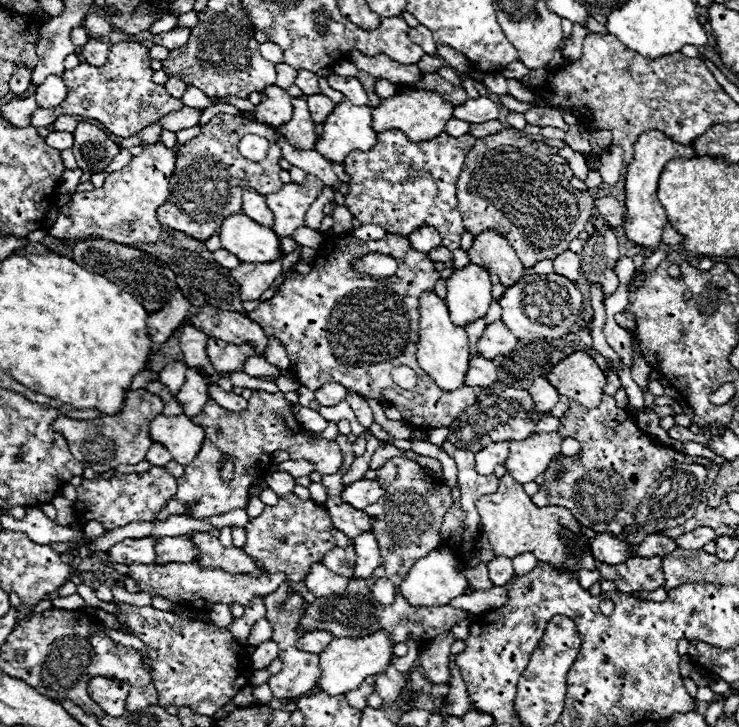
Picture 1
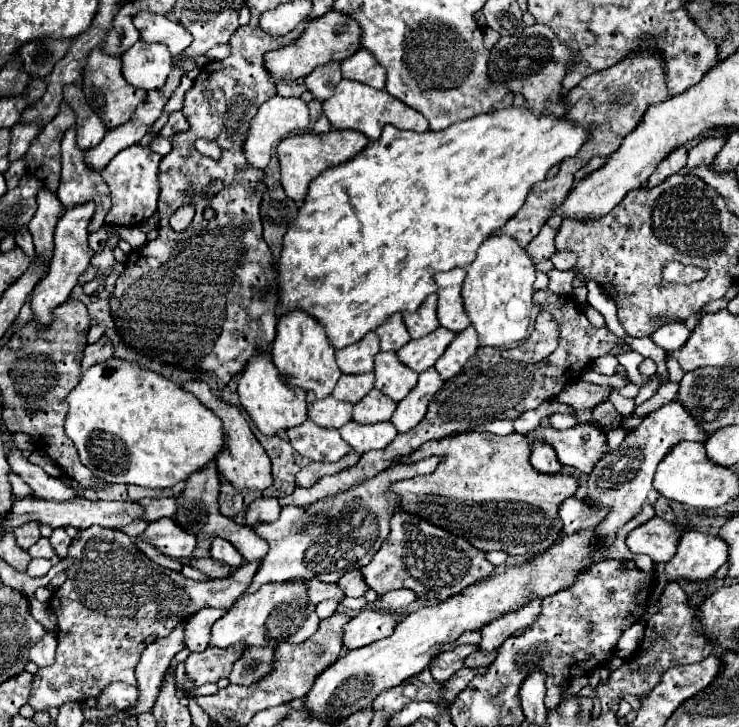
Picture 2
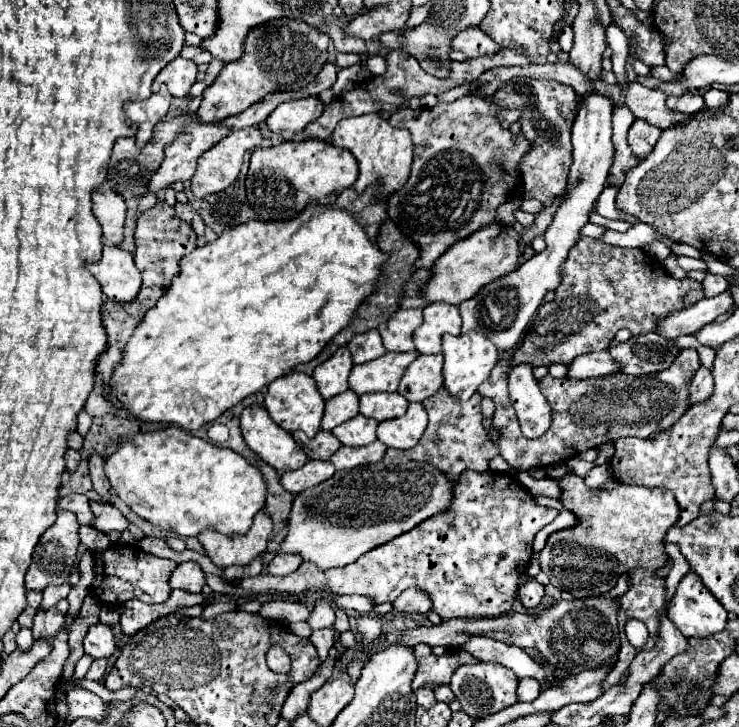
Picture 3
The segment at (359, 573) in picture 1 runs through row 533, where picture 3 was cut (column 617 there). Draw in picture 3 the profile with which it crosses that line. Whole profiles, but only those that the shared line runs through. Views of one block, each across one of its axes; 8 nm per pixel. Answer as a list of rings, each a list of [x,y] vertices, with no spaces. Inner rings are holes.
[[[602,350],[602,352],[592,352],[588,356],[578,356],[572,360],[568,366],[568,378],[584,380],[584,378],[598,378],[598,376],[608,376],[612,372],[618,372],[618,364],[612,360],[612,356]]]

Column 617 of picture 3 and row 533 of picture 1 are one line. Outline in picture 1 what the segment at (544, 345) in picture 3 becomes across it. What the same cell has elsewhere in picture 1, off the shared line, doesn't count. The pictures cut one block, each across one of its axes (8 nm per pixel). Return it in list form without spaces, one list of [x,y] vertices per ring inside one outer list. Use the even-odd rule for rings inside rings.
[[[290,492],[288,496],[282,496],[276,506],[266,506],[258,518],[250,518],[246,524],[246,544],[242,550],[270,574],[284,572],[288,580],[300,582],[308,576],[312,564],[322,562],[324,556],[336,548],[332,528],[330,516],[322,504],[314,500],[300,500]]]

